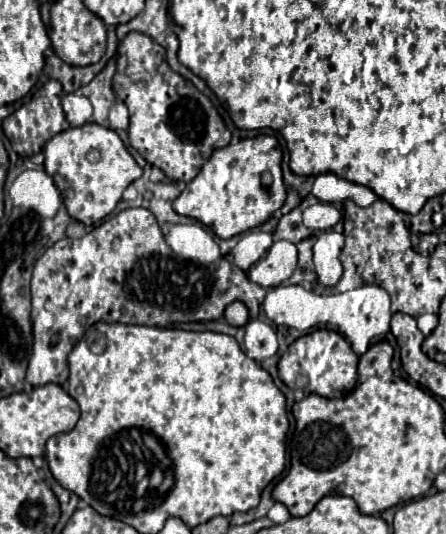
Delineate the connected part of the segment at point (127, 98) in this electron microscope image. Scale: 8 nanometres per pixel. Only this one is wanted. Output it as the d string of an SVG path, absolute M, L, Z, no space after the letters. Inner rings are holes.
M128 33L118 45L114 91L130 111L130 145L172 181L192 181L214 149L230 143L230 131L212 101L166 63L166 51L148 35Z

